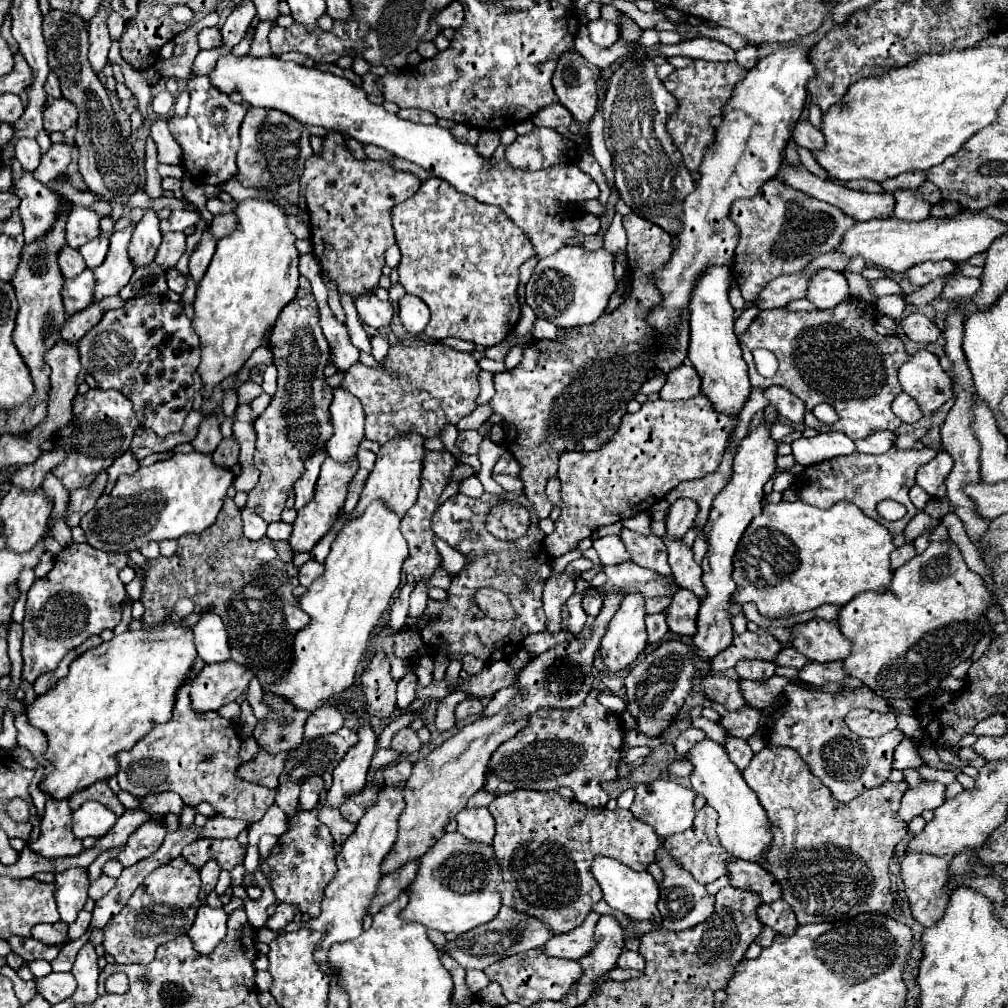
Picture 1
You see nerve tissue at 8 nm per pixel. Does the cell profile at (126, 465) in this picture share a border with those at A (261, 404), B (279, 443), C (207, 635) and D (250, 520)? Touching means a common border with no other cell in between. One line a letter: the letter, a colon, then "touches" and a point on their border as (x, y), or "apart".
A: apart
B: apart
C: apart
D: apart

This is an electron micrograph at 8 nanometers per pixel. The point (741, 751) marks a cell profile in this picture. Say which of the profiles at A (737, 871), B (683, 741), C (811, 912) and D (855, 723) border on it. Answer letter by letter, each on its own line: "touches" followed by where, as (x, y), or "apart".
A: apart
B: apart
C: touches (749, 762)
D: apart

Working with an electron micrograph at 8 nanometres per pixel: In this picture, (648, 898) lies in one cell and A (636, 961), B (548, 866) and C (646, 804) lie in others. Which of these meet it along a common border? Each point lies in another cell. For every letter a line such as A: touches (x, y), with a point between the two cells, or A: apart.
A: apart
B: touches (613, 859)
C: apart

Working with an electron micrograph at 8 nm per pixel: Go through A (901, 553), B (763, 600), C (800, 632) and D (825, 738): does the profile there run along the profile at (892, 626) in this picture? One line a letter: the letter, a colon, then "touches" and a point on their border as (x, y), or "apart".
A: touches (905, 563)
B: touches (870, 590)
C: touches (845, 637)
D: touches (875, 692)

